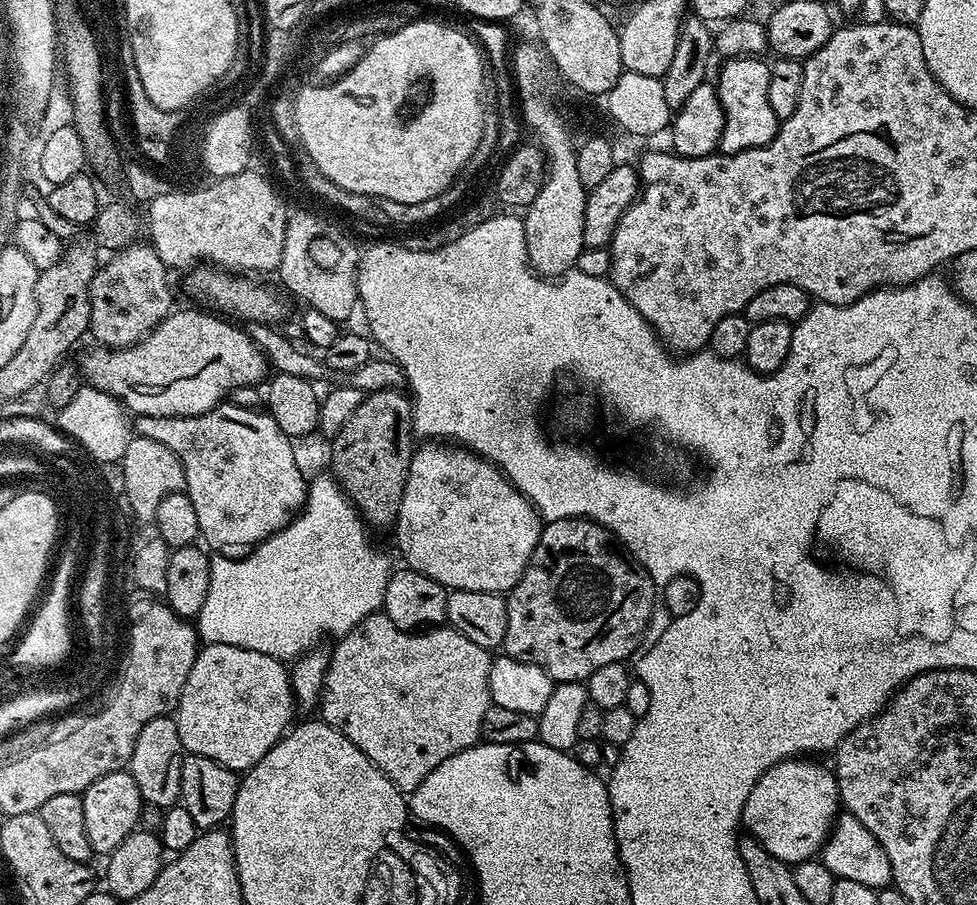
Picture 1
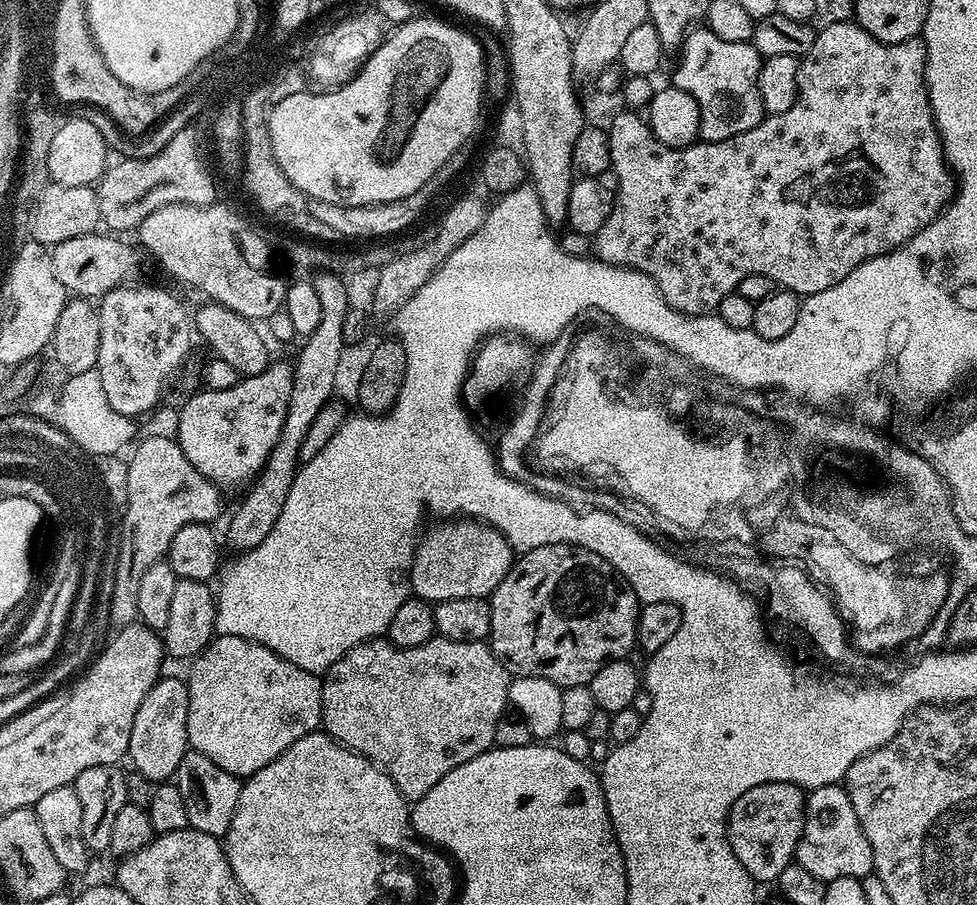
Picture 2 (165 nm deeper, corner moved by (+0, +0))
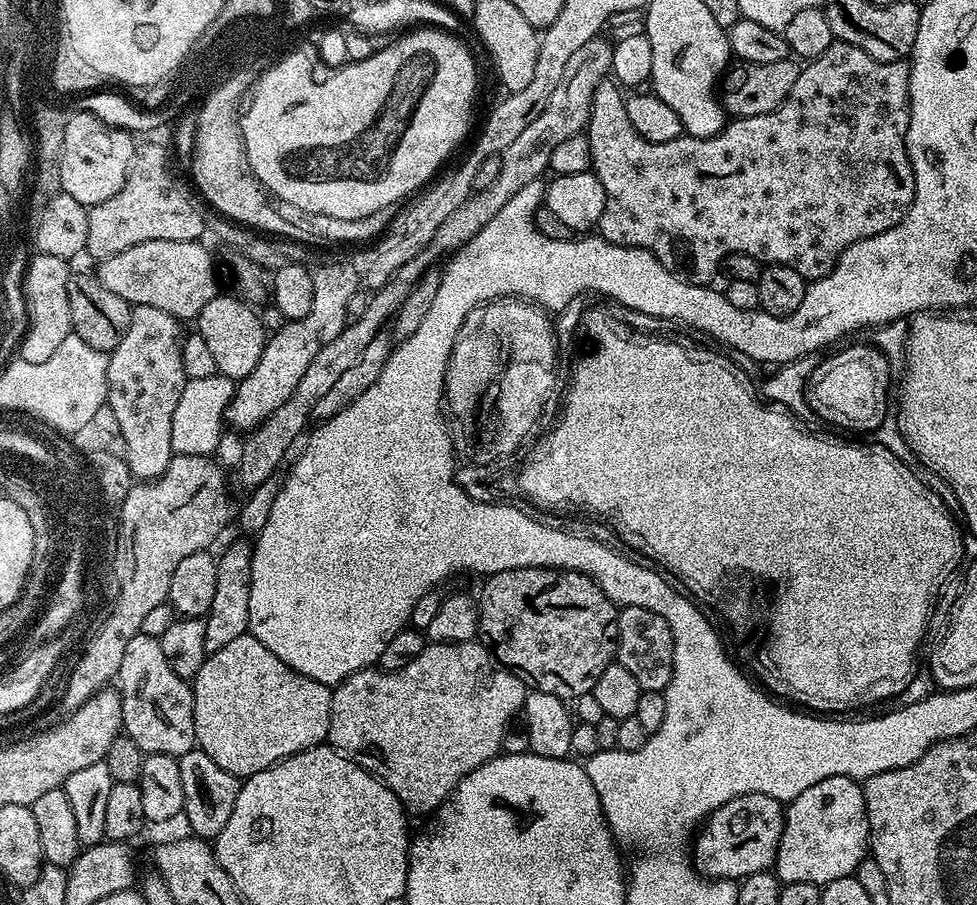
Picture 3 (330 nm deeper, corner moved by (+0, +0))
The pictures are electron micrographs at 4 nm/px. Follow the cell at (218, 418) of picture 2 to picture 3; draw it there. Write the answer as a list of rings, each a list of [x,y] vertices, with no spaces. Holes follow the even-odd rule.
[[[324,264],[312,272],[312,278],[314,292],[306,317],[287,321],[281,329],[271,333],[254,370],[235,385],[232,401],[226,409],[226,420],[231,427],[233,424],[236,428],[253,430],[270,418],[297,389],[318,350],[337,338],[346,325],[346,306],[361,287],[361,273],[359,276],[352,264]]]

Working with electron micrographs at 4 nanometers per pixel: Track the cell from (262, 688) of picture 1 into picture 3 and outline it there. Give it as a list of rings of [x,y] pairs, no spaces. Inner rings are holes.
[[[250,634],[234,638],[234,642],[222,646],[222,650],[210,652],[202,662],[202,670],[198,670],[190,683],[197,745],[210,754],[210,758],[214,758],[222,770],[237,778],[258,774],[296,752],[327,741],[332,688],[295,672],[286,666],[286,662],[282,662],[282,658],[270,654],[270,650],[266,650],[266,646],[262,646],[262,642]]]

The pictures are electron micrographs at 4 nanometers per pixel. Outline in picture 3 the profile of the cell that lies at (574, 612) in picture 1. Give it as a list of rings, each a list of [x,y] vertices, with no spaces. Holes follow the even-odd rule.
[[[565,568],[502,570],[487,577],[483,584],[484,589],[478,592],[479,635],[493,658],[523,677],[537,692],[554,694],[565,702],[589,695],[598,678],[602,678],[602,670],[616,659],[618,608],[604,591],[586,574]]]

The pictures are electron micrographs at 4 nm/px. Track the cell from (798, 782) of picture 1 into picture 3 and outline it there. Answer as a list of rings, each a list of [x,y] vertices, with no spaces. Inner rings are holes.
[[[753,792],[723,804],[704,821],[695,837],[694,867],[696,871],[702,876],[733,882],[740,882],[745,876],[769,871],[776,862],[776,851],[784,829],[785,811],[785,805],[779,800],[770,798],[770,794],[754,794]]]

